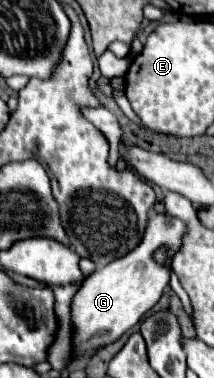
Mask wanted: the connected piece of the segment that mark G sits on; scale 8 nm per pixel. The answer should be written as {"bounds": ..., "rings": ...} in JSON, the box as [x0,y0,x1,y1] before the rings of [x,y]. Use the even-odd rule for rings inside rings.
{"bounds":[72,212,188,358],"rings":[[[166,212],[154,214],[148,220],[142,242],[132,252],[128,252],[128,256],[112,260],[112,264],[106,264],[104,268],[88,276],[88,280],[84,282],[84,286],[74,296],[72,302],[72,320],[76,328],[74,342],[78,346],[76,358],[92,356],[98,350],[98,346],[106,346],[118,340],[126,330],[138,324],[142,316],[160,300],[170,282],[172,256],[182,248],[186,232],[188,228],[184,220],[170,216]],[[160,248],[166,250],[164,264],[154,260],[154,252]]]}

